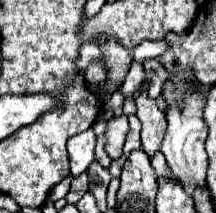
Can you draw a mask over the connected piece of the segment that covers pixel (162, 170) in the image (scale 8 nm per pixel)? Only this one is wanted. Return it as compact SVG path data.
M158 152L158 154L152 158L152 166L154 166L154 170L156 170L156 174L158 174L158 176L174 178L174 182L180 182L180 180L172 174L172 170L168 170L168 162L166 162L164 154L160 154L160 152Z

